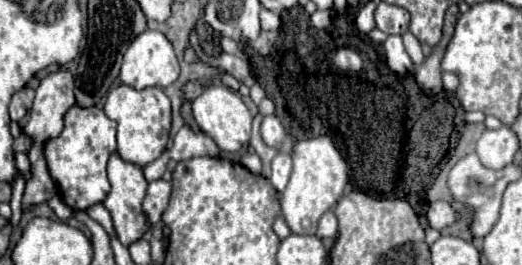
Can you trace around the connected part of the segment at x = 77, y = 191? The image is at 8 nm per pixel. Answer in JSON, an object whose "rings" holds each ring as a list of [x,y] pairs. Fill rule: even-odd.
{"rings":[[[73,105],[67,113],[65,113],[65,127],[57,137],[51,137],[43,143],[43,155],[47,161],[47,169],[49,175],[59,183],[59,193],[61,199],[73,209],[73,211],[85,211],[91,205],[101,203],[107,193],[109,193],[109,179],[107,179],[107,159],[109,155],[117,149],[115,145],[115,121],[111,121],[103,109],[99,107],[79,107]]]}

